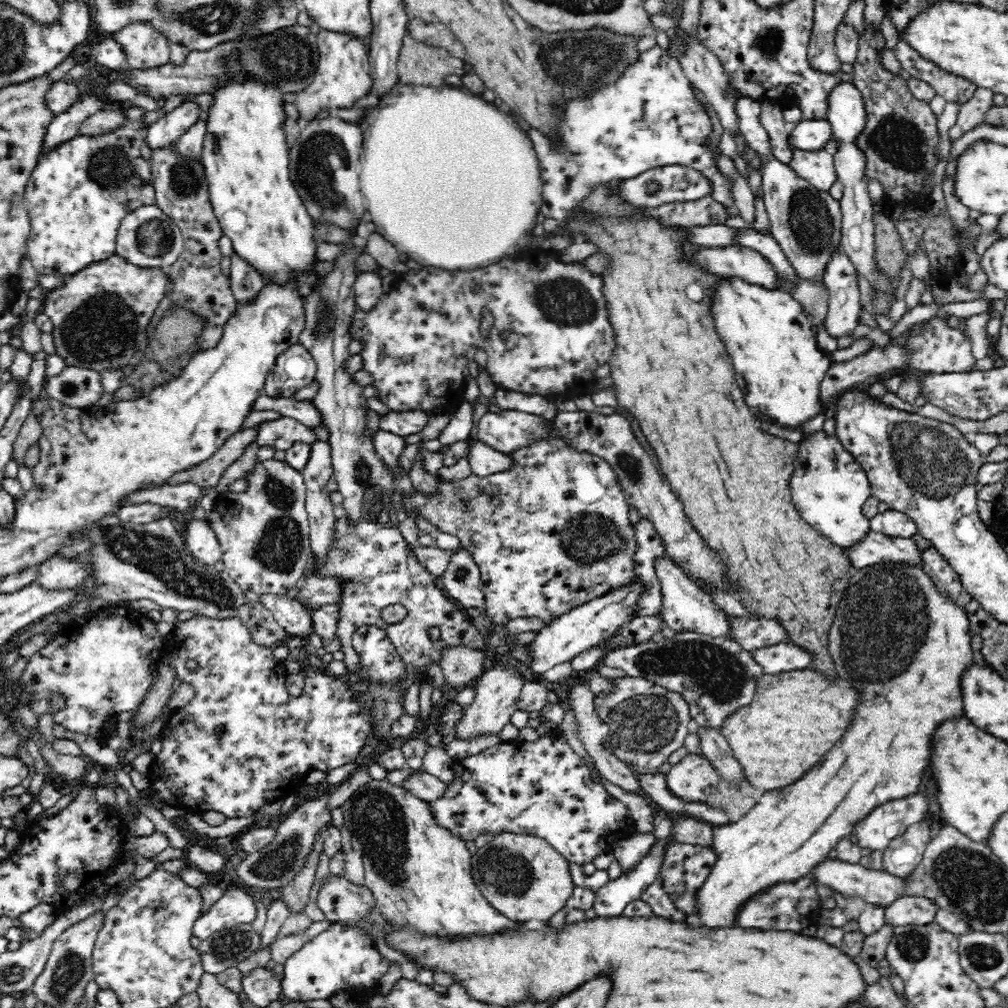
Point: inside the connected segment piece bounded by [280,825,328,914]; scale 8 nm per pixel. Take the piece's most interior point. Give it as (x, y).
(295, 896)

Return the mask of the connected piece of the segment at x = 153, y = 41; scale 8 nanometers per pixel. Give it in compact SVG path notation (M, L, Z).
M135 23L111 36L124 45L127 65L133 70L160 69L170 62L169 40L150 25Z

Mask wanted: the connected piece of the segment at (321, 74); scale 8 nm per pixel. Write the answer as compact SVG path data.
M320 29L317 43L320 51L319 65L314 80L306 86L306 90L296 93L296 107L300 113L300 124L311 119L320 109L338 110L351 108L366 96L372 86L370 76L369 53L360 35L348 31L333 31Z

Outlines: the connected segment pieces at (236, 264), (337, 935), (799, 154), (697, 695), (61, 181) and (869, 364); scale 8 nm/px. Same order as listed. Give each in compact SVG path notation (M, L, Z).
M234 253L230 256L230 283L236 301L246 302L256 298L260 288L264 286L262 274L248 260Z
M328 925L320 934L306 941L284 964L282 998L284 1001L329 1000L338 991L353 994L359 1004L379 991L380 978L388 972L390 961L380 954L374 940L358 928Z
M796 147L790 149L792 158L789 165L794 172L818 190L828 191L837 178L832 152L828 149L817 151L800 150Z
M690 631L677 632L672 638L665 637L660 642L648 640L638 645L612 650L603 656L601 664L610 668L620 668L630 676L645 678L654 684L665 686L672 692L679 692L689 704L693 725L712 726L719 730L730 714L752 701L756 679L764 673L762 667L753 659L752 653L744 650L729 637L710 636Z
M122 126L108 134L96 136L77 133L71 139L40 153L23 196L24 208L31 218L27 258L38 274L67 278L88 269L93 263L111 258L115 254L118 228L126 214L138 206L156 203L152 165L142 156L144 138L142 131Z
M891 340L884 346L873 344L866 354L854 358L851 362L831 366L819 388L819 404L824 408L828 400L832 400L844 390L849 390L858 382L866 383L870 376L903 369L905 358L903 345Z

